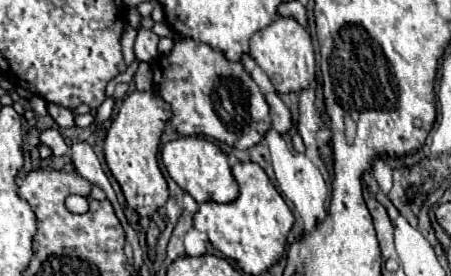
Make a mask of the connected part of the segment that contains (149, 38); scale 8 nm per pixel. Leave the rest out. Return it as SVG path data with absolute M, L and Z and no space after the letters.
M139 29L137 39L135 39L135 57L137 61L153 61L157 53L157 41L159 37L151 29Z

